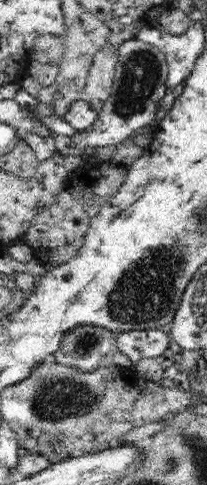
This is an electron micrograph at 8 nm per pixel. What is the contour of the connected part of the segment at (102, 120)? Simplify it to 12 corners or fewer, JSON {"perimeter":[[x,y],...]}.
{"perimeter":[[119,45],[109,98],[72,135],[18,130],[38,162],[84,156],[158,119],[168,89],[160,49]]}

